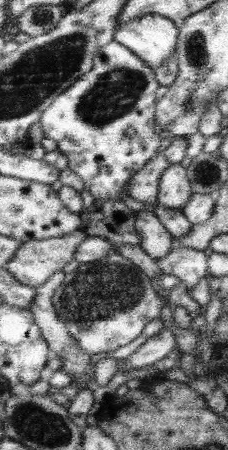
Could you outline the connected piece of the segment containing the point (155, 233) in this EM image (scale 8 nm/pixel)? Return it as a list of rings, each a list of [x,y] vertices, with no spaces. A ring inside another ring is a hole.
[[[142,210],[137,212],[136,229],[142,238],[142,249],[154,261],[158,261],[172,251],[178,241],[174,239],[171,231],[160,221],[155,212]]]

